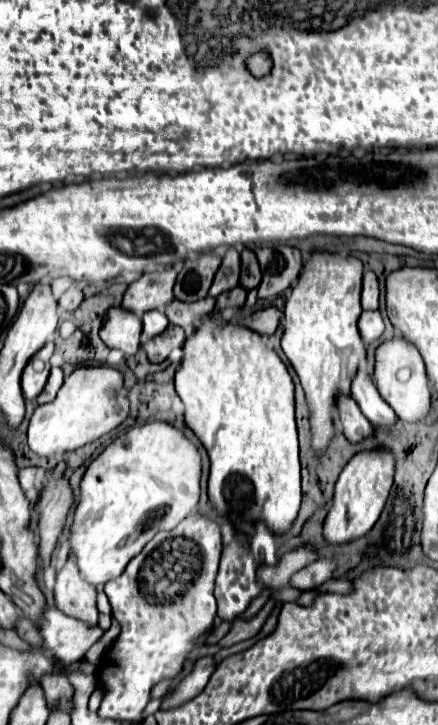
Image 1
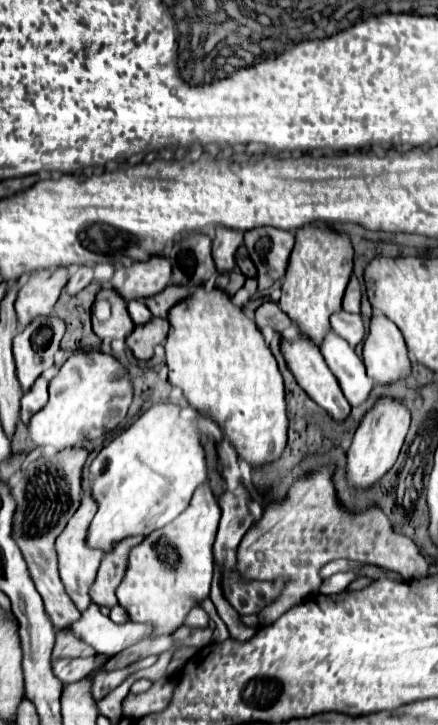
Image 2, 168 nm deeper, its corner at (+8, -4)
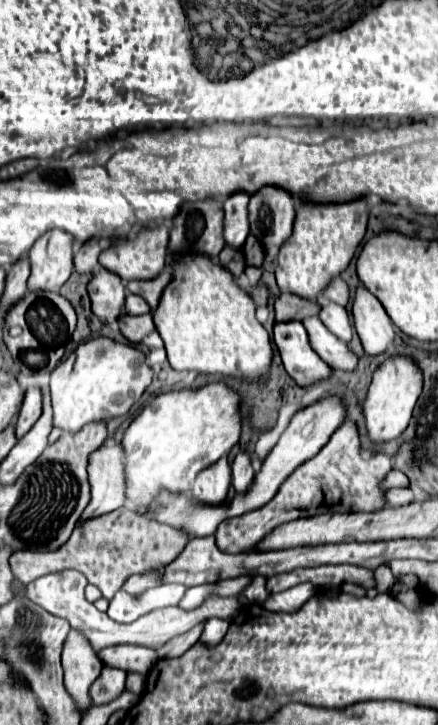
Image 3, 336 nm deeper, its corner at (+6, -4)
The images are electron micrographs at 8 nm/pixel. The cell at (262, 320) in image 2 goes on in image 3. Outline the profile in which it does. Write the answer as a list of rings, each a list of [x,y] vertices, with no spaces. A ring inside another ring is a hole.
[[[280,294],[274,302],[276,322],[290,322],[290,320],[304,320],[308,316],[316,316],[320,312],[318,304],[306,302],[304,298],[294,298],[292,294]]]

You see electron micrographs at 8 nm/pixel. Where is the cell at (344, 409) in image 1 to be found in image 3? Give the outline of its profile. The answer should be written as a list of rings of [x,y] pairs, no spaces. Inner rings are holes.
[[[302,322],[274,324],[274,342],[290,378],[298,386],[310,386],[332,376],[332,368],[314,352]]]

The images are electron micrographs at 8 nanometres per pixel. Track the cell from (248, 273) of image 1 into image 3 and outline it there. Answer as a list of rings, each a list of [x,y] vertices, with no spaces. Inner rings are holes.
[[[248,236],[246,244],[242,246],[242,254],[246,258],[246,266],[262,266],[262,246],[258,246],[258,240],[254,236]]]

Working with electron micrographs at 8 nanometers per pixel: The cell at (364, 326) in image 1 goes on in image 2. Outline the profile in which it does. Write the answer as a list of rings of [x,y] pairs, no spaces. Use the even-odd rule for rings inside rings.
[[[340,310],[338,314],[332,314],[330,326],[332,326],[332,330],[334,330],[336,334],[340,334],[350,346],[356,346],[356,344],[364,338],[364,334],[366,334],[360,314],[350,314],[350,312],[344,312],[344,310]]]

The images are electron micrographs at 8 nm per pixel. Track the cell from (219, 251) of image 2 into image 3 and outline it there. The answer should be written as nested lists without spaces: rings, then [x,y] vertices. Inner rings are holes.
[[[232,194],[224,200],[224,240],[230,248],[242,248],[248,236],[248,206],[246,194]]]

